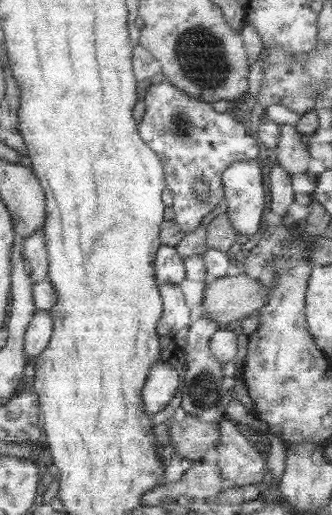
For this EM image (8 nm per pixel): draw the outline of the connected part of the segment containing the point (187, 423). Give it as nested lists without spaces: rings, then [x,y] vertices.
[[[189,415],[170,424],[171,440],[177,455],[193,463],[202,460],[210,448],[221,443],[221,423],[225,415],[212,422],[204,422],[198,415]]]

